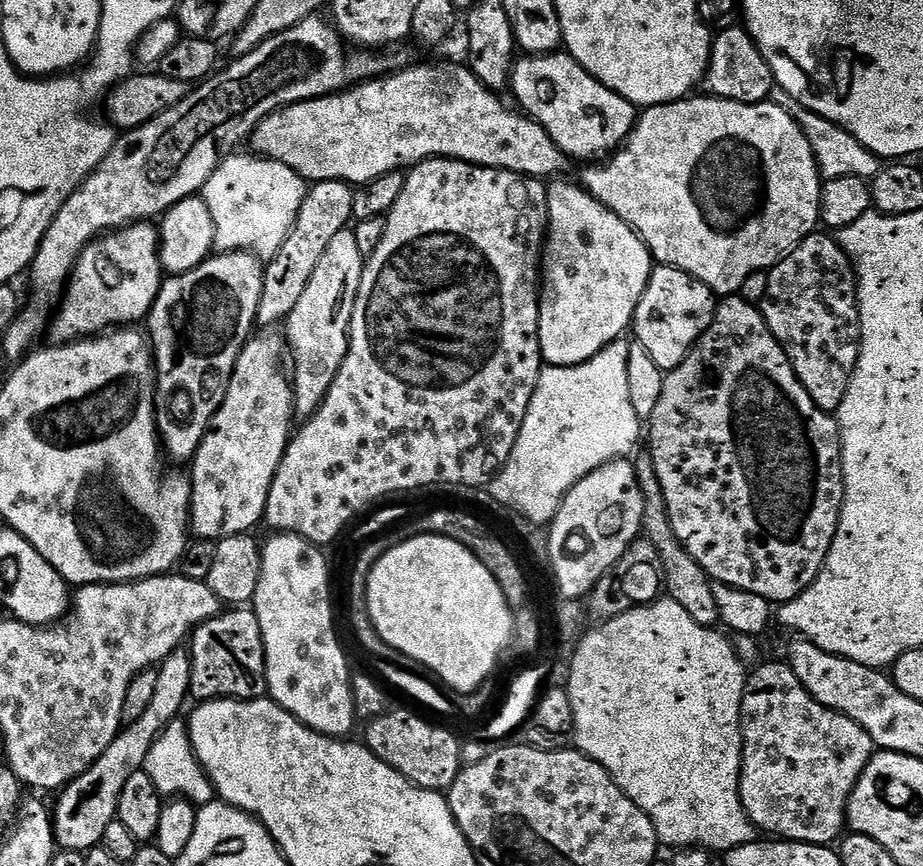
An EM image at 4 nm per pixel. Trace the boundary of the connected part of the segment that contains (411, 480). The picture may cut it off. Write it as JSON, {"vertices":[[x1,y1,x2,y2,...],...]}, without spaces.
{"vertices":[[429,158,420,161,406,175,406,186,402,190,402,198,394,202,394,206,388,212,388,225,386,234,382,234,382,243,374,254,367,257,362,274,362,282,358,286,358,298,354,302,352,321,348,327,348,353,326,394,326,398,318,406,313,416,307,417,304,424,299,425,298,431,289,439,288,448,284,451,282,462,274,474,274,482,270,486,270,494,266,498,266,510,264,511,263,523,272,527,273,533,288,532,291,536,300,536,317,546,325,546,331,540,336,540,344,532,344,527,355,518,359,512,364,512,375,500,383,496,392,496,395,492,412,492,415,488,428,488,431,484,465,484,468,488,480,488,491,485,493,476,498,469,510,458,510,450,514,450,516,439,520,433,522,422,526,418,526,410,530,406,530,398,534,398,534,390,538,386,538,378,542,367,540,354,540,289,542,284,542,249,546,243,548,230,548,190,543,179,534,176,523,176,520,172,511,172,501,168,483,168,477,164,468,164,464,160,450,160,447,158]]}

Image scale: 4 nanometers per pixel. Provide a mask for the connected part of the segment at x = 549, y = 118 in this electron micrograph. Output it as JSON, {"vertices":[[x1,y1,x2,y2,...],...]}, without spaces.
{"vertices":[[564,50,543,56,528,54,517,59,512,70,510,92,516,95,521,104,519,107,544,127,546,134,550,134,553,142,569,158,577,156,580,160,591,161,615,152,628,139,638,119,635,104,598,82]]}

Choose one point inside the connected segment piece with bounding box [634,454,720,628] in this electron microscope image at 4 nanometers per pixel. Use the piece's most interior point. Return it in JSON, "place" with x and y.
{"place":[685,582]}

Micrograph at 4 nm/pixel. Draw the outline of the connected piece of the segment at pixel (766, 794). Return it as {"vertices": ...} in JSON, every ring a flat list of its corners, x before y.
{"vertices":[[764,662,761,663,759,667,760,666,761,668,758,669,753,676,751,673,751,675,747,677,744,686,742,706,740,707,740,733,744,739,744,757,742,758,742,766,740,767,740,797,742,798,742,806,757,829,769,837,779,838,781,840,797,840,803,844,835,845,846,832,848,799,850,798,850,794,854,790,854,786,858,782,862,770,866,770,870,758,874,755,872,738,858,722,843,716,842,713,838,713,834,709,820,705,819,702,807,692,806,686,802,686,802,682,798,680,794,674,794,670,788,667,787,663]]}

